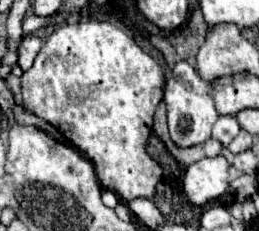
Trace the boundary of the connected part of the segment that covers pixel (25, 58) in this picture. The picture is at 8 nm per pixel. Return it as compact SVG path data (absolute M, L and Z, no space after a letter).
M24 36L22 46L18 50L18 66L22 70L28 70L32 66L32 62L34 62L40 48L42 48L42 40L40 38L36 38L36 36Z

